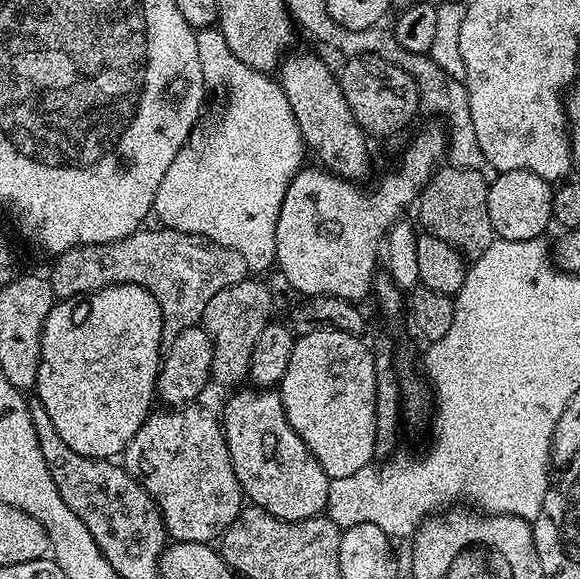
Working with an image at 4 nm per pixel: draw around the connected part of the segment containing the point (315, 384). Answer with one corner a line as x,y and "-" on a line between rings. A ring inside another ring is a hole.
312,331
295,340
294,354
288,362
288,371
280,382
280,392
288,423
304,439
308,451
324,467
329,477
344,479
356,475
365,465
375,460
376,443
376,371
373,370
373,352
365,340
344,331

